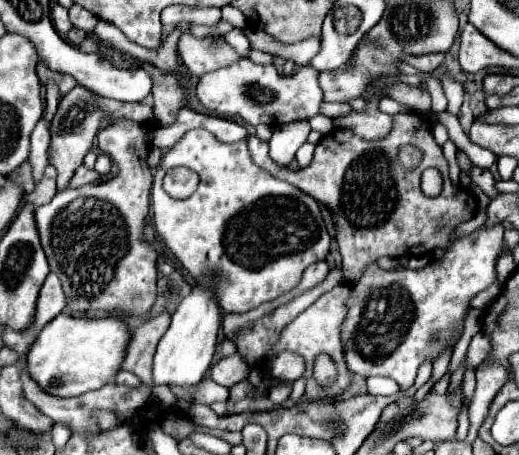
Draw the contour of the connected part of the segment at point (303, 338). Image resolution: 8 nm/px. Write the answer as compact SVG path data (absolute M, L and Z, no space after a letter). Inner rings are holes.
M342 283L337 287L334 287L331 291L323 294L316 303L312 303L305 311L300 313L291 323L286 325L278 337L278 341L274 343L274 347L266 353L268 359L262 359L264 361L264 367L260 369L266 369L270 365L270 357L278 355L280 351L294 351L298 355L304 357L306 361L306 369L302 373L304 381L306 381L306 391L304 391L304 397L310 399L310 401L318 401L318 399L336 399L340 397L348 387L350 387L350 371L346 367L346 359L344 359L344 351L342 351L342 343L340 343L340 325L344 323L346 319L346 313L348 313L348 299L352 295L352 287L348 283ZM318 353L328 353L336 365L338 365L338 381L328 385L328 387L320 387L314 383L314 377L312 377L312 369L314 369L314 357Z

